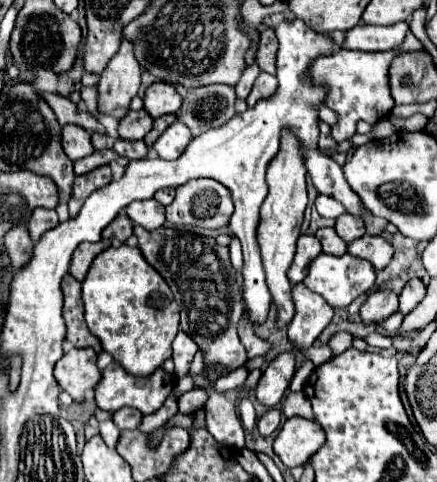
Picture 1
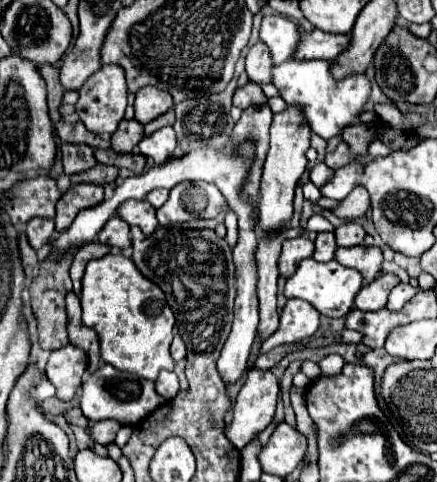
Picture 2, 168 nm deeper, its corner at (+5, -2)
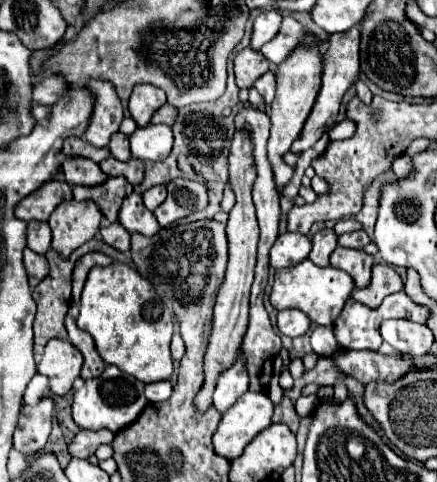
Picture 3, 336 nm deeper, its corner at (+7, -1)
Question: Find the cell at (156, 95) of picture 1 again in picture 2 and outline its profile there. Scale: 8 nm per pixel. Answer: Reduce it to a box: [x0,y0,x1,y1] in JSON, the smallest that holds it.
[134,87,174,125]

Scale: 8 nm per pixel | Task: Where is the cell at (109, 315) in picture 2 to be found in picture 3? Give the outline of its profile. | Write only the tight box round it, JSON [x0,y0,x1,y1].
[78,262,172,384]

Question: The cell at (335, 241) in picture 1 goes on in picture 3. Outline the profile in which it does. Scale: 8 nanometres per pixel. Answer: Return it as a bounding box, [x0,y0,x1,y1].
[310,228,338,266]

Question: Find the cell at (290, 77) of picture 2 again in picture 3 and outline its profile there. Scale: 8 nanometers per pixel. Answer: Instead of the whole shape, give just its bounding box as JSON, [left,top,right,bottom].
[254,70,276,104]

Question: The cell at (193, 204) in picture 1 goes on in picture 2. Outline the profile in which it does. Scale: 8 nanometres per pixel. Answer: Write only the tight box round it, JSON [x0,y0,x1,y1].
[156,181,224,225]

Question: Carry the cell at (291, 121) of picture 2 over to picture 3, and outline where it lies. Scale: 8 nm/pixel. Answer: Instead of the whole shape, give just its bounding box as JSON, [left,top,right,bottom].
[268,46,322,192]

